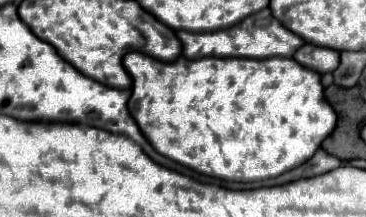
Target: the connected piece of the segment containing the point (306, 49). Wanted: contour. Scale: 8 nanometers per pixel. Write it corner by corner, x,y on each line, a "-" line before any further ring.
306,43
294,53
294,59
316,73
328,73
336,69
336,63
340,63
340,53
326,47
312,47
310,43

